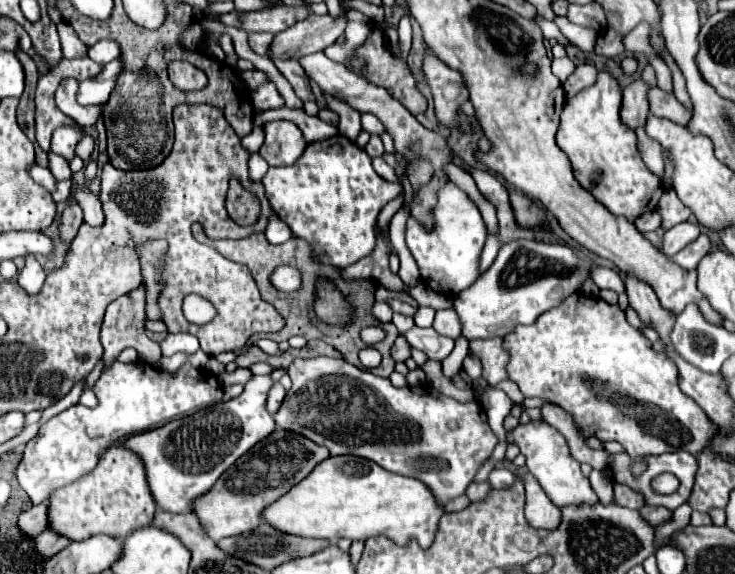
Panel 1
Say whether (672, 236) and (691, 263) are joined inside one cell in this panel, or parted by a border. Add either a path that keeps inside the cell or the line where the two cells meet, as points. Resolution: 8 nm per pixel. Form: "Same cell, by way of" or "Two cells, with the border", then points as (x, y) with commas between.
Two cells, with the border (672, 258), (676, 253), (684, 249), (686, 245), (696, 241), (702, 231)

